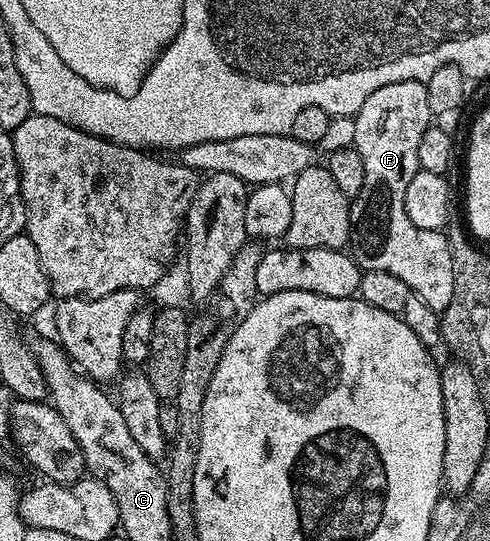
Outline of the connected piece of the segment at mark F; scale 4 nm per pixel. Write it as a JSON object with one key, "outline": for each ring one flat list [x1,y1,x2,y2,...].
{"outline":[[408,80,407,82,391,82,391,86,379,86,379,90,375,90,375,94,371,94,371,98,367,98,367,102,363,102,363,106,357,111,356,116,352,117,351,124,353,124,352,147,357,149,359,158,363,158,363,190,359,190,359,194,352,197,349,206,351,230,349,231,348,251,351,253,353,261,361,267,362,272,387,270,387,274,395,274,395,278,400,278,401,281,407,282,410,293,423,298,423,302,427,302,427,306,431,306,431,310,435,310,439,314,445,312,451,302,451,294,453,293,453,263,451,262,449,237,445,235,444,231,423,230,419,226,415,226,411,222,411,218,407,218,407,210,405,209,407,186,410,184,411,178,415,178,415,174,419,171,417,166,419,162,419,138,423,138,423,134,431,127,431,113,427,106,427,90,424,83,420,80]]}

